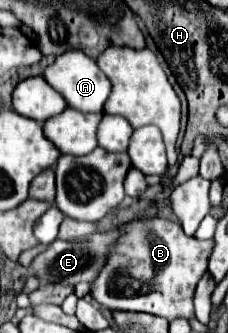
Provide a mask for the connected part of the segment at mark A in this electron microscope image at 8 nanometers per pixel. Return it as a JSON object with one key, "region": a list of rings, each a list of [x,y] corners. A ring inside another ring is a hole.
{"region":[[[75,49],[65,51],[65,55],[59,55],[55,63],[45,69],[43,77],[55,91],[59,91],[65,97],[71,109],[79,109],[85,113],[103,111],[103,103],[111,93],[111,81],[107,79],[107,75],[97,67],[93,59],[89,59],[83,51],[75,51]]]}

